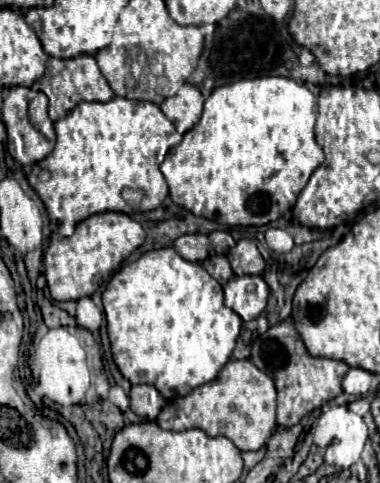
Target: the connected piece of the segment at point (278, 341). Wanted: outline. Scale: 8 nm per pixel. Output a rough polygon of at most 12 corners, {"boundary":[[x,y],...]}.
{"boundary":[[292,319],[252,343],[274,375],[278,425],[342,393],[344,361],[312,357]]}

